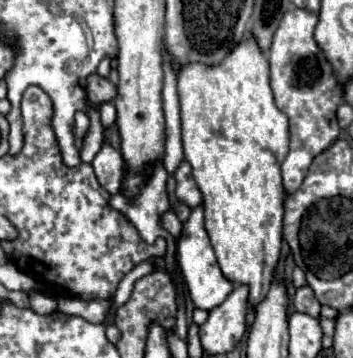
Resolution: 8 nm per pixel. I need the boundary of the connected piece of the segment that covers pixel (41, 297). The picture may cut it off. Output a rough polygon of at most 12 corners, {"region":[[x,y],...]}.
{"region":[[32,292],[30,304],[38,314],[56,310],[56,300],[44,292]]}

